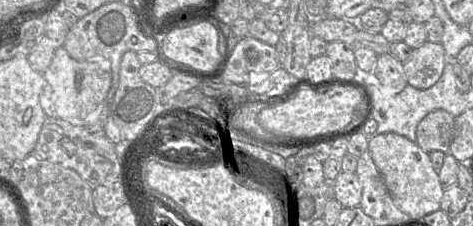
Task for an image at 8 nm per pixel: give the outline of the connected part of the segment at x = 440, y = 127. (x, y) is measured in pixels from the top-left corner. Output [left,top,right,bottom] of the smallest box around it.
[415,110,455,153]

